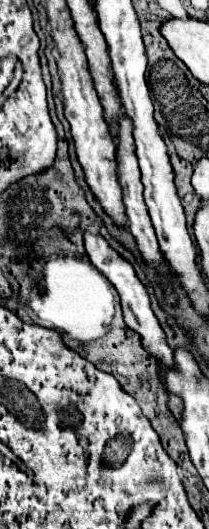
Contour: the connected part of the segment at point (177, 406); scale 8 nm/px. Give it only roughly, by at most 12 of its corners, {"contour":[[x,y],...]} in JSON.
{"contour":[[169,393],[169,411],[175,419],[181,421],[183,399]]}

